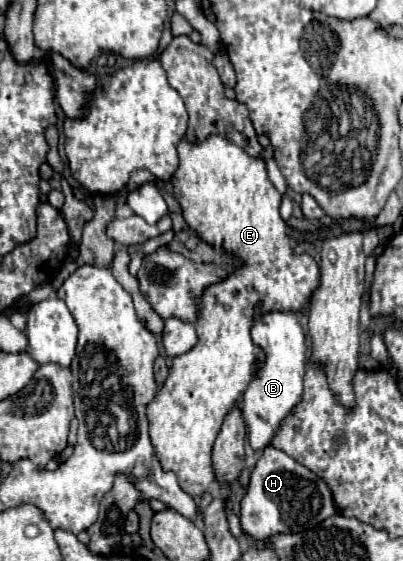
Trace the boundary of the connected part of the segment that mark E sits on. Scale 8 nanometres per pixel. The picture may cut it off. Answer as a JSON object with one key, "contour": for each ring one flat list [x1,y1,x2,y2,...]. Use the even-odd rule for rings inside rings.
{"contour":[[208,135,198,143,182,139,178,143,178,157,180,165,170,183,186,223,206,243,224,247,244,261,244,267,236,269,226,281,210,285,204,291,200,299,202,313,196,323,198,343,190,351,174,357,166,383,148,405,150,439,162,469,176,473,180,487,190,497,198,499,216,481,216,473,212,469,212,445,220,433,224,415,232,409,232,405,240,399,242,391,252,381,252,365,258,357,262,357,262,351,250,339,256,303,262,303,262,311,300,311,318,287,320,271,310,255,292,253,290,238,286,235,286,223,280,217,282,193,270,183,262,157,246,155,242,147,230,143,224,135]]}

